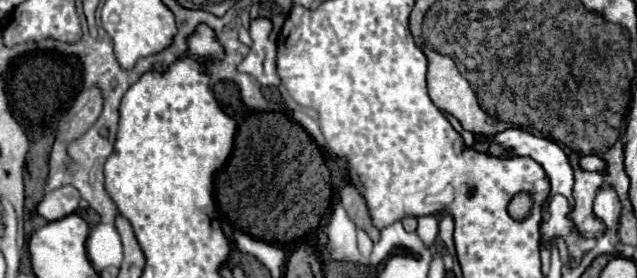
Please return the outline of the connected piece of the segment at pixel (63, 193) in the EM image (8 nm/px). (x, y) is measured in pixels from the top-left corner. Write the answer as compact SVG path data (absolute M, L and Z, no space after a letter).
M60 187L44 195L44 199L36 207L36 213L46 221L58 221L74 213L78 209L78 201L80 201L80 195L74 187Z

